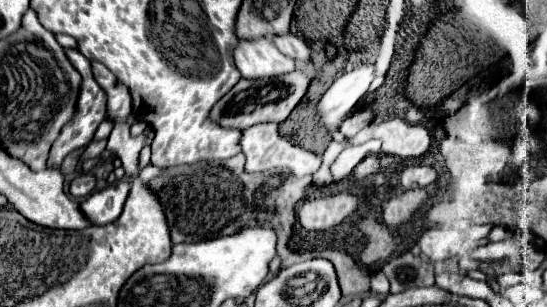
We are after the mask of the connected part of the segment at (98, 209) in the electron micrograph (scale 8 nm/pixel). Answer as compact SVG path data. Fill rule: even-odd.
M126 179L116 181L114 185L108 185L102 191L94 191L80 205L80 209L94 225L108 225L120 217L128 193L130 193L130 181Z

